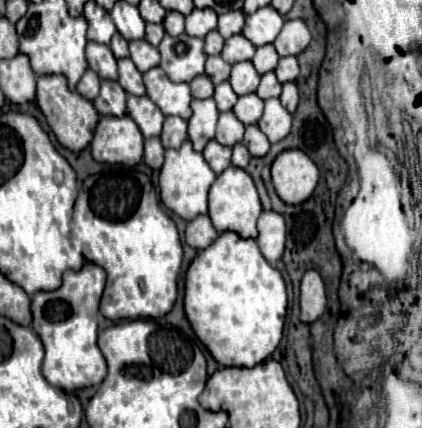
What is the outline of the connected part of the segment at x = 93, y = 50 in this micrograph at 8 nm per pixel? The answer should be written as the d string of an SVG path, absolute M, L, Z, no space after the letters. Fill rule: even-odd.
M87 42L89 68L103 80L117 80L117 60L109 46Z

